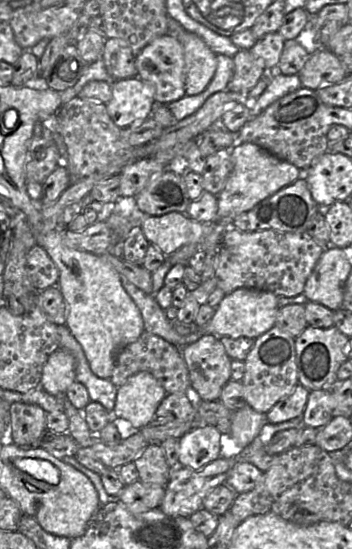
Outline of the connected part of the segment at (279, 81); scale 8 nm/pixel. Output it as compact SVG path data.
M276 71L264 92L255 101L250 102L249 120L259 116L278 99L301 87L302 84L297 74L284 75Z

